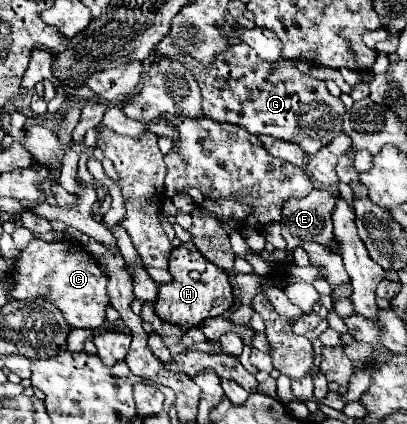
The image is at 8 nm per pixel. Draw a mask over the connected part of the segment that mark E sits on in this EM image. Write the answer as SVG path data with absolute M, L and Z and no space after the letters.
M313 190L305 198L291 198L283 206L283 218L281 218L281 234L287 240L287 246L293 250L295 246L303 246L305 242L319 242L319 244L331 244L333 242L333 220L331 212L335 208L337 196L327 190Z

